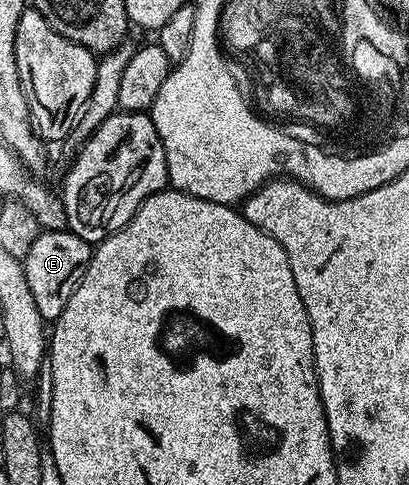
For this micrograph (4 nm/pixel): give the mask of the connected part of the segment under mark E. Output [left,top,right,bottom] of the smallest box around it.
[21,230,92,321]

